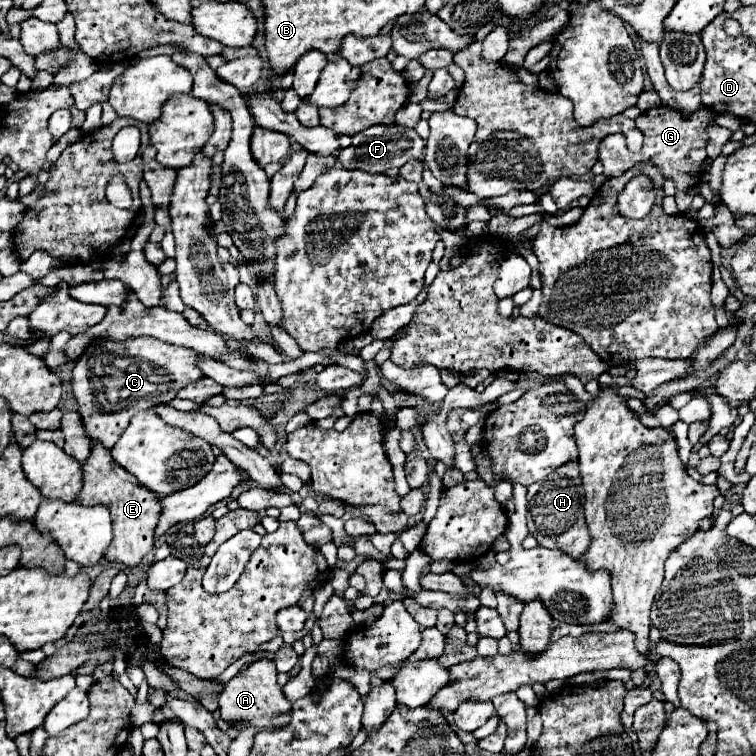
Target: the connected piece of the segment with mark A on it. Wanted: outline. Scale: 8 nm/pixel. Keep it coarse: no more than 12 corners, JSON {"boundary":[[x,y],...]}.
{"boundary":[[270,659],[250,663],[218,695],[222,719],[256,729],[290,711]]}

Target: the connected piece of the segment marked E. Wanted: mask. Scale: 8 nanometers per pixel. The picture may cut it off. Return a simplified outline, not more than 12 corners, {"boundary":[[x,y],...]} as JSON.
{"boundary":[[96,443],[82,505],[106,505],[108,561],[134,567],[154,547],[160,499]]}

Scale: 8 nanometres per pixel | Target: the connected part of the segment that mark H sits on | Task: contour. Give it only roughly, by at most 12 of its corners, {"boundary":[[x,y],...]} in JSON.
{"boundary":[[578,461],[528,487],[540,547],[582,557],[590,545]]}

